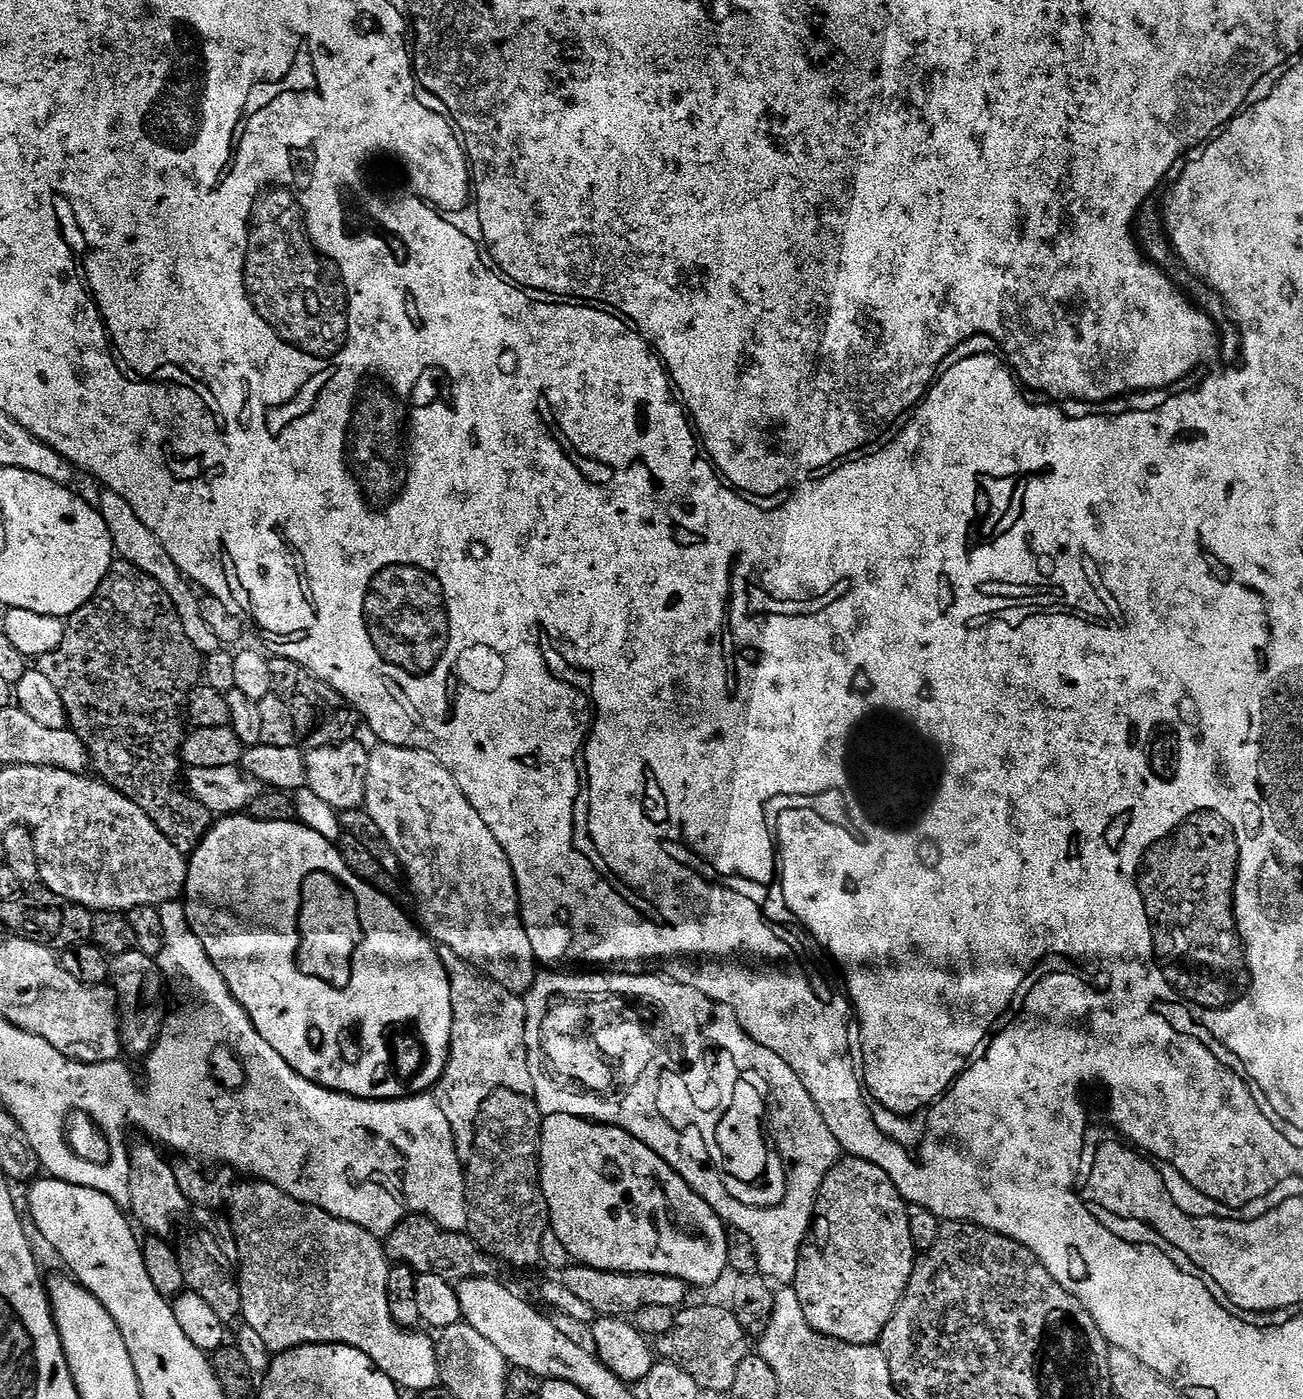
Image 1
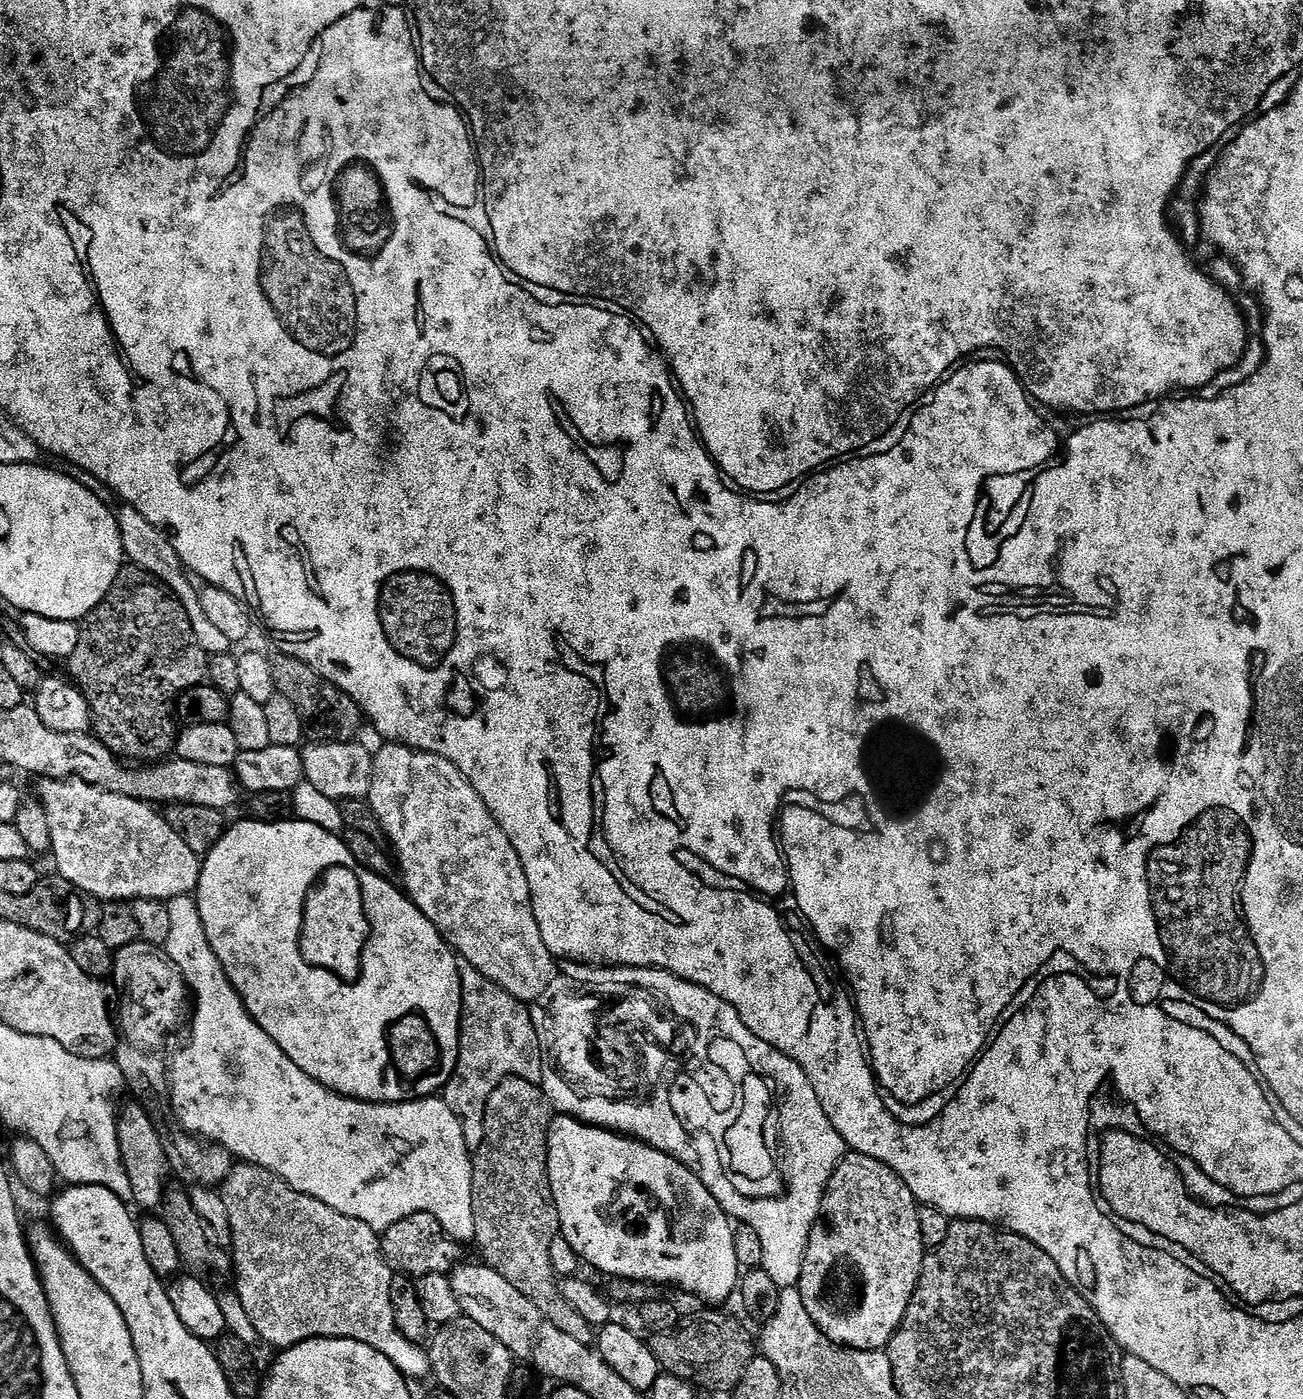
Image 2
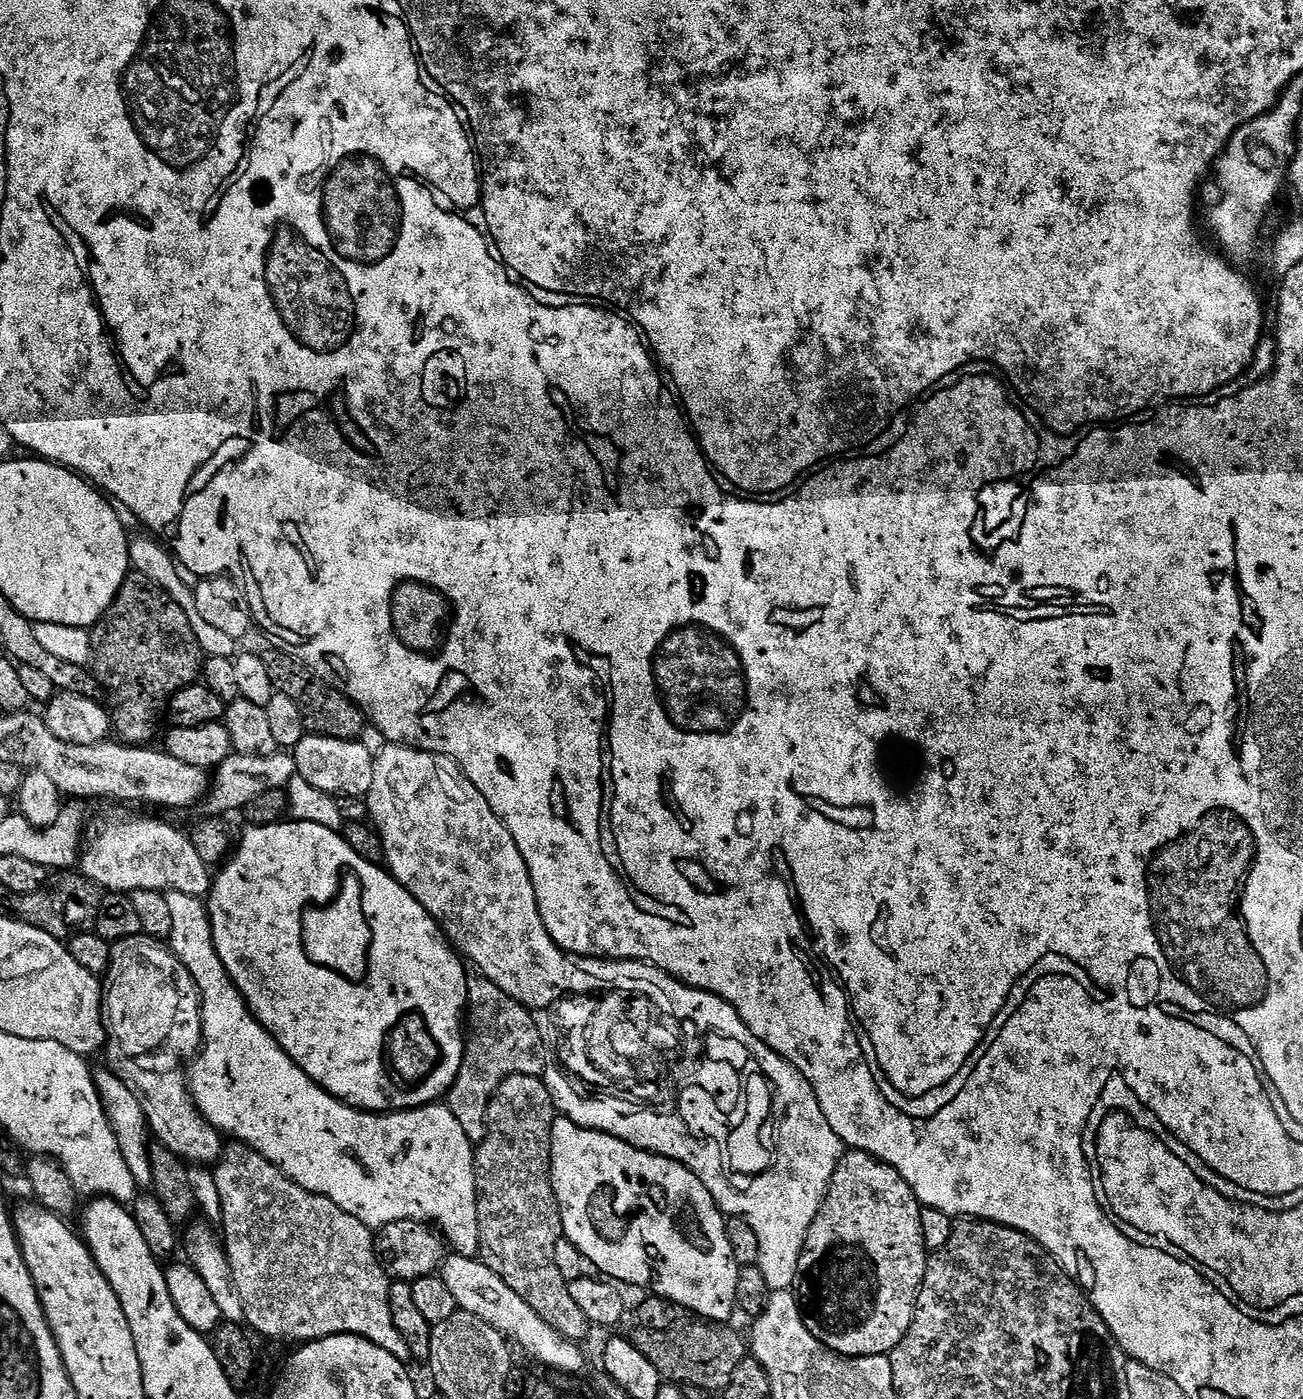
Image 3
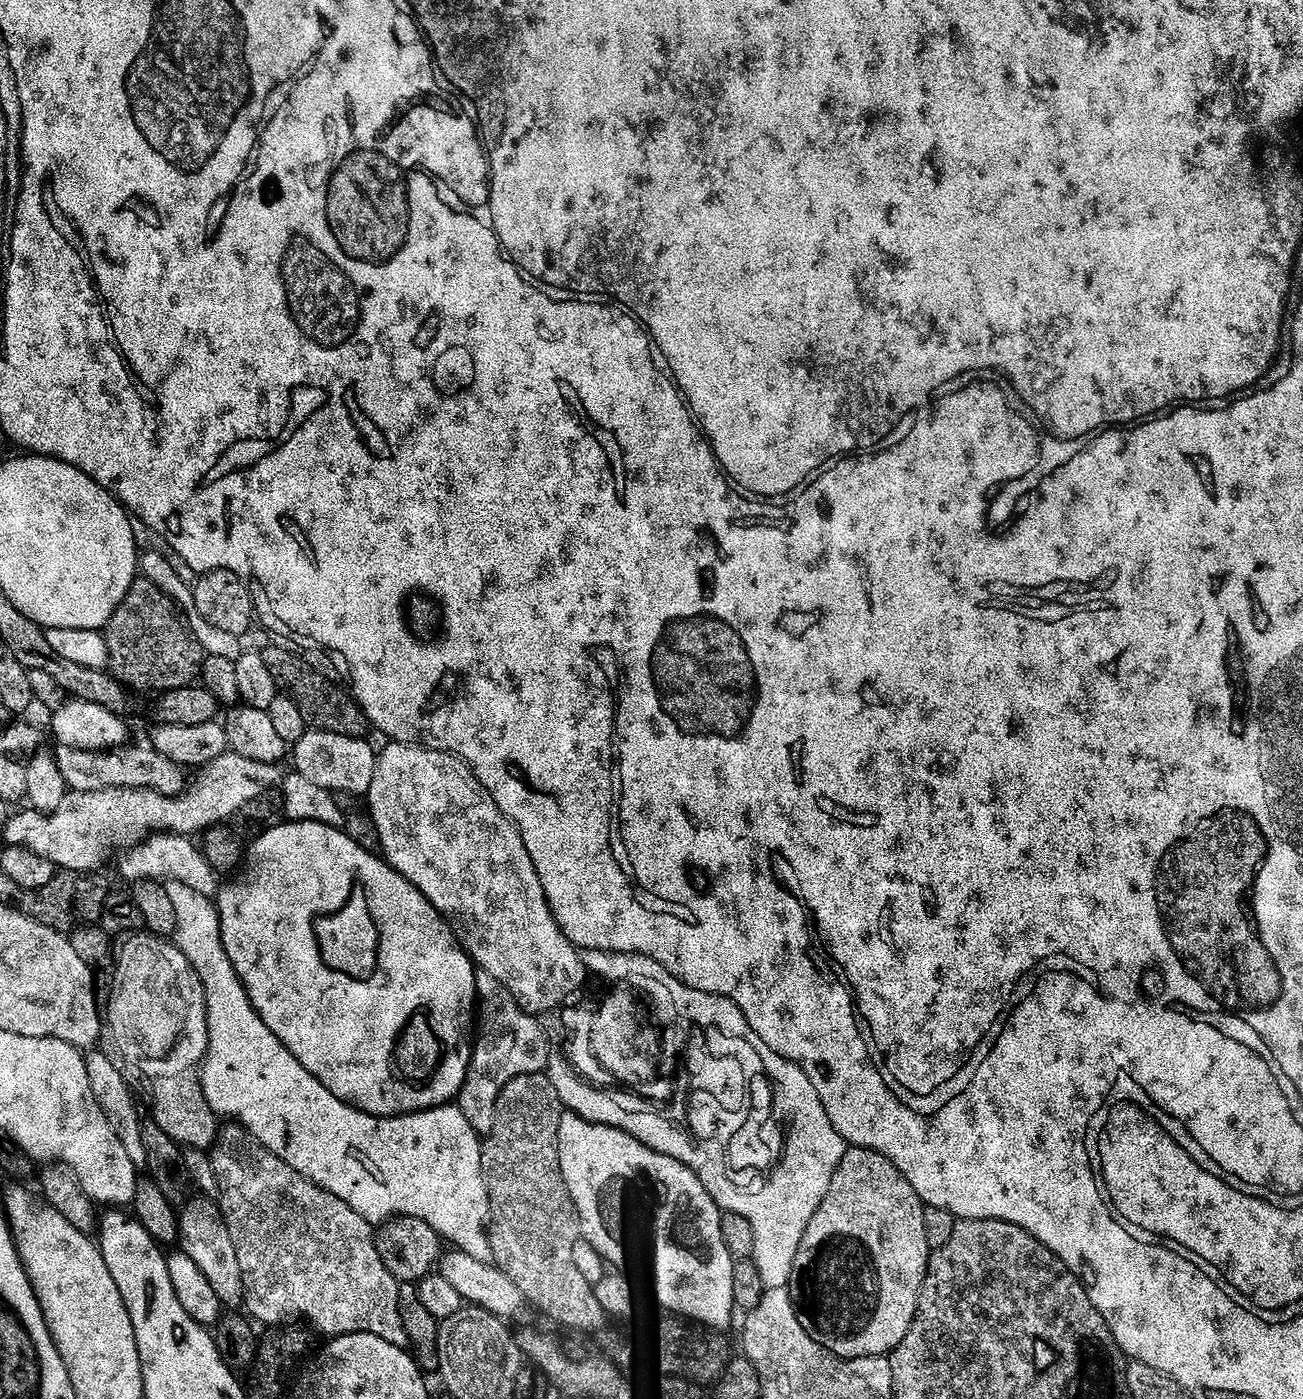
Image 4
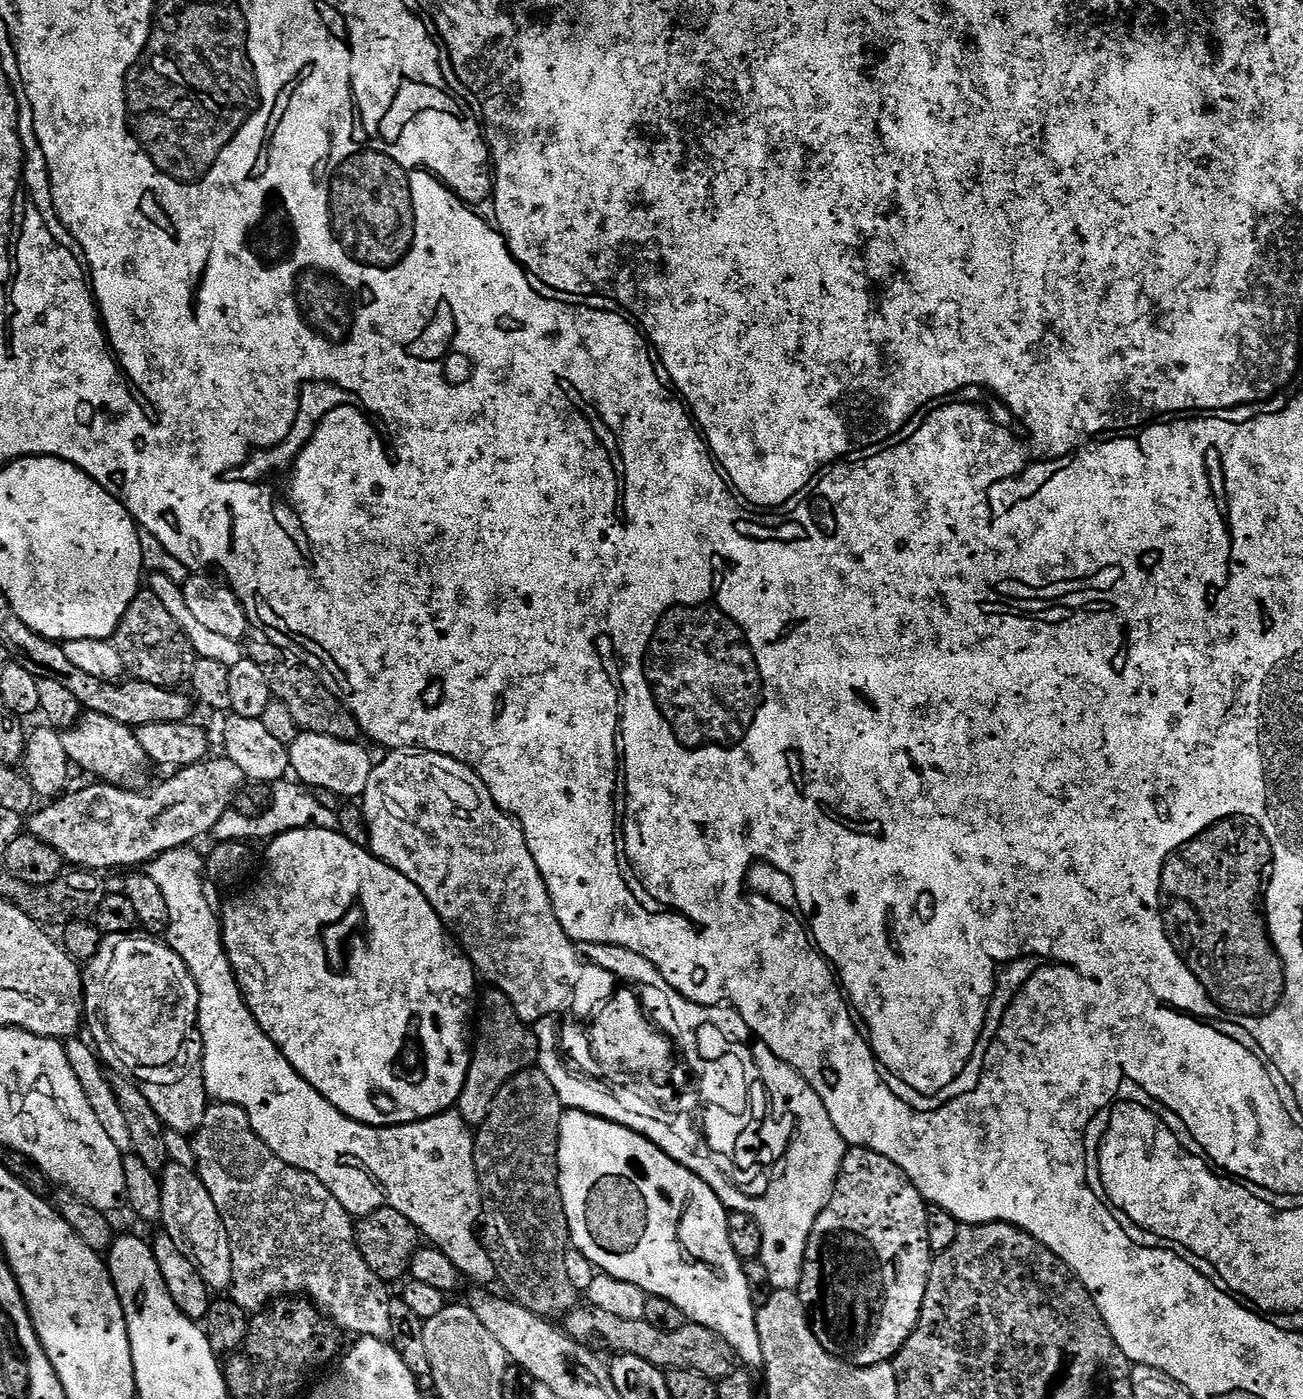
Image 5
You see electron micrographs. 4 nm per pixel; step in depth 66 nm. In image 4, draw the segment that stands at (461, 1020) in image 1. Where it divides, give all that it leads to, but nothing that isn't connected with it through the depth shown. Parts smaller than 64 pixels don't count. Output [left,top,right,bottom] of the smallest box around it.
[458,970,548,1134]

